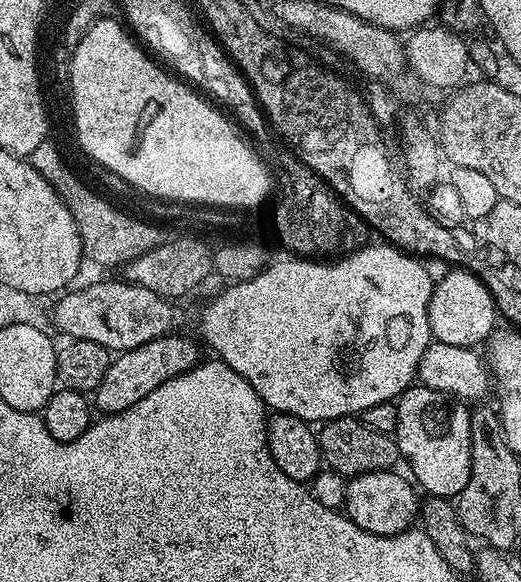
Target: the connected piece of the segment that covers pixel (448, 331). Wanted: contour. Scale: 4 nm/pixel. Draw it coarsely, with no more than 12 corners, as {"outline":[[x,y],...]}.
{"outline":[[469,269],[434,283],[434,340],[470,348],[499,323],[492,293]]}

